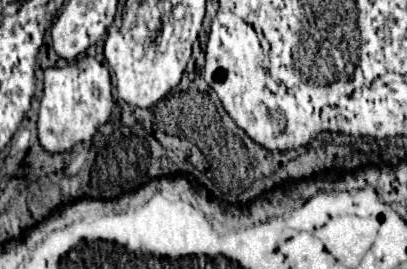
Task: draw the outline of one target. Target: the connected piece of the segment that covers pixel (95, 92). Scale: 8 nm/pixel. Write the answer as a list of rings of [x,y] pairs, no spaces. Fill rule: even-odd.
[[[81,56],[67,66],[44,70],[39,108],[39,142],[49,152],[63,152],[81,140],[91,140],[113,110],[109,70],[91,56]]]

